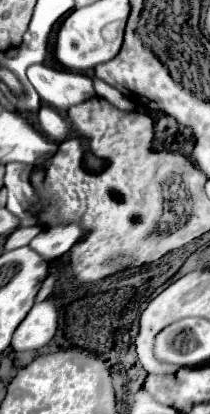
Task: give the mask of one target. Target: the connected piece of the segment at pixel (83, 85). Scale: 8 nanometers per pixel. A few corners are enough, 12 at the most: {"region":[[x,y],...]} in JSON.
{"region":[[33,64],[27,78],[41,100],[73,106],[95,96],[91,78]]}

